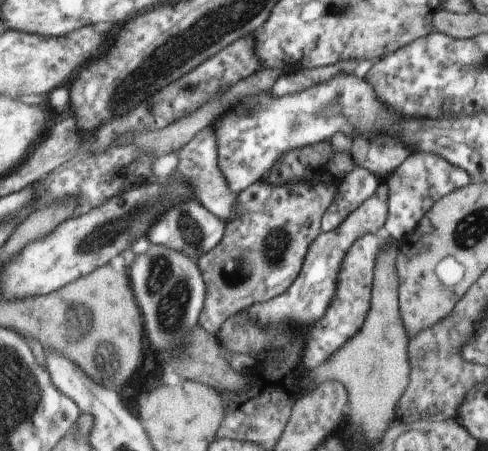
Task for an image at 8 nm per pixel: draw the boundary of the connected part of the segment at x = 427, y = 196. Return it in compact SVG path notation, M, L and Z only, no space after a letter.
M420 152L420 154L414 153L408 156L406 162L402 162L397 167L396 172L385 185L389 190L388 217L382 230L399 242L402 236L412 233L420 218L433 207L434 202L452 190L469 185L469 176L466 171L461 170L460 167L454 167L440 155Z

